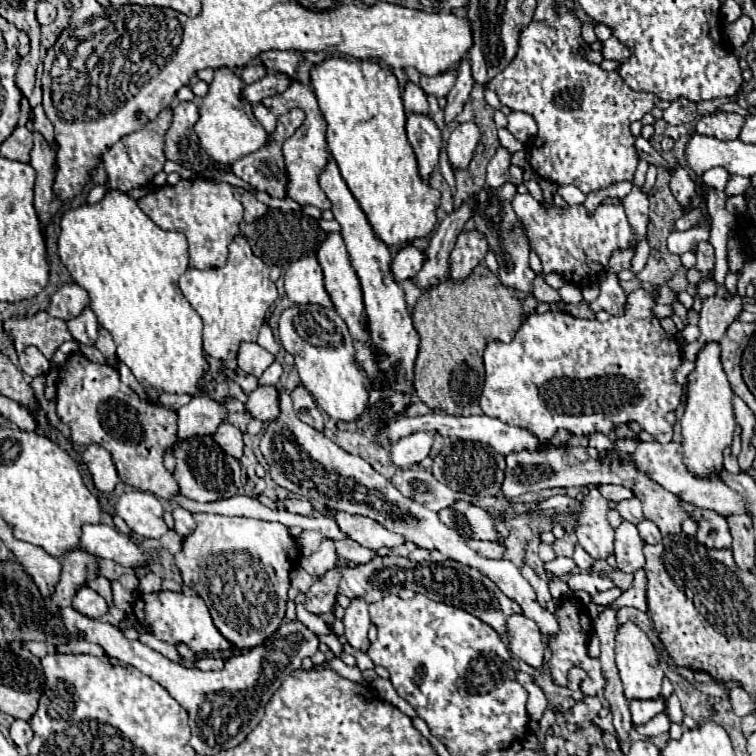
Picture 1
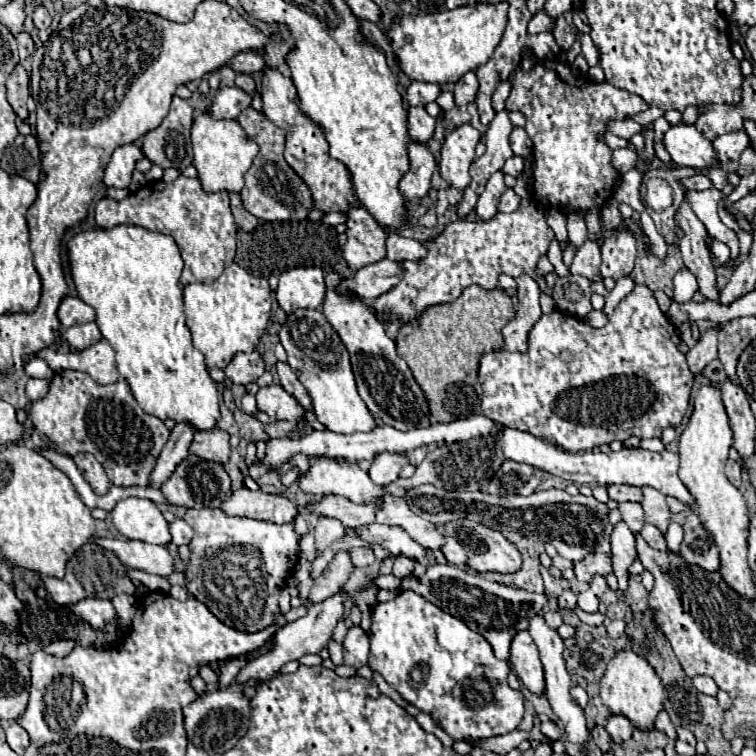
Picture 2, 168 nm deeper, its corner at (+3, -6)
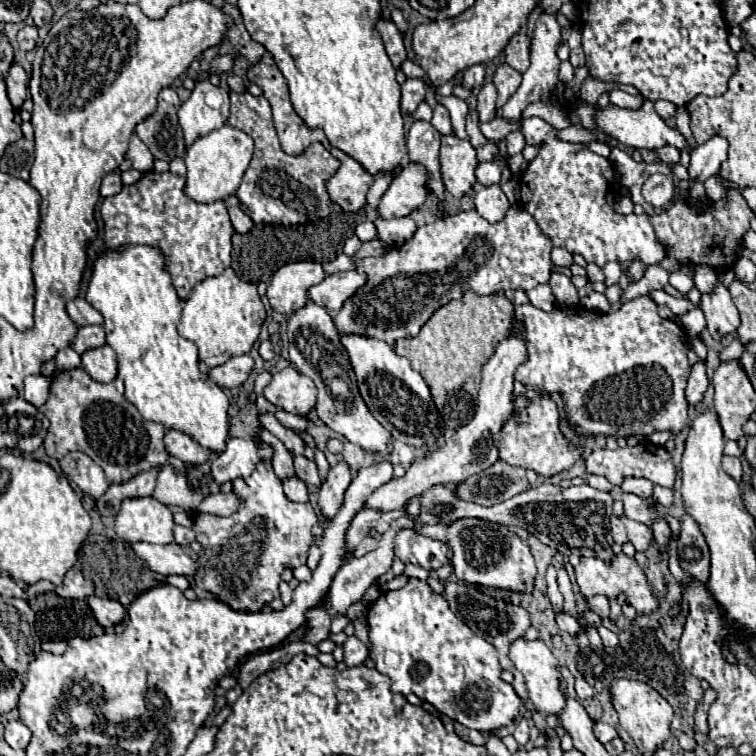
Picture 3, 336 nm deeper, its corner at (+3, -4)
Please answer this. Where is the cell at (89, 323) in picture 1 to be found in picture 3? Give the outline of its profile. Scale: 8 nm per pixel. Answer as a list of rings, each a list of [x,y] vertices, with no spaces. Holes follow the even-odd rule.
[[[81,326],[77,336],[71,342],[71,348],[77,354],[83,354],[85,350],[99,348],[103,344],[105,344],[105,330],[103,330],[103,326]]]

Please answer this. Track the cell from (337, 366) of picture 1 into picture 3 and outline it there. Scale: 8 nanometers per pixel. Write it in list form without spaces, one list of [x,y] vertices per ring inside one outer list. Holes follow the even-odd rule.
[[[309,302],[301,310],[297,310],[287,320],[287,338],[289,338],[289,360],[291,364],[305,376],[309,376],[319,394],[317,394],[317,416],[337,434],[345,436],[349,442],[361,446],[367,452],[391,452],[391,440],[387,430],[375,420],[375,416],[367,410],[355,382],[355,374],[351,370],[349,354],[339,340],[339,332],[323,306]]]

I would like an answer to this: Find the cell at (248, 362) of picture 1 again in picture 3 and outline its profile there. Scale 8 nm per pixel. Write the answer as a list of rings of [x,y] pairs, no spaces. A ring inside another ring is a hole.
[[[241,354],[229,358],[225,364],[217,368],[211,368],[209,378],[221,388],[233,388],[233,386],[241,386],[249,378],[251,368],[253,368],[253,358],[249,354]]]

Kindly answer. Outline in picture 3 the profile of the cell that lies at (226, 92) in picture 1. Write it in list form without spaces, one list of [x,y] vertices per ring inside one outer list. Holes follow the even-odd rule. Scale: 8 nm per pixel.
[[[225,124],[219,130],[213,130],[201,138],[197,138],[185,154],[187,164],[187,194],[195,202],[215,202],[225,200],[227,196],[235,194],[241,178],[251,162],[253,156],[253,140],[241,130],[235,130],[233,126]]]

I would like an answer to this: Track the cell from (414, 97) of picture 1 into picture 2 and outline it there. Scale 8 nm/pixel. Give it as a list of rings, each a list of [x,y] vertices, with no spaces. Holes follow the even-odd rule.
[[[421,106],[409,108],[409,136],[413,142],[427,144],[433,136],[433,128],[435,128],[435,118],[431,118],[425,112],[425,108]]]

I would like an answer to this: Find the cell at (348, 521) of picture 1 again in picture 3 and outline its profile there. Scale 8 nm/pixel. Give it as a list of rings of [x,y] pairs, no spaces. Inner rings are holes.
[[[403,528],[395,536],[395,556],[405,564],[413,562],[425,570],[437,570],[449,562],[449,546],[439,540],[421,536],[415,530]]]

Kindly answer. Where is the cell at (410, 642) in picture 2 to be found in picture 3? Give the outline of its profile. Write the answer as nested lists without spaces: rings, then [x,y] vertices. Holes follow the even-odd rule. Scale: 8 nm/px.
[[[411,578],[401,590],[383,592],[379,600],[369,606],[367,626],[371,642],[369,658],[375,662],[375,668],[381,674],[391,678],[391,690],[403,696],[413,692],[421,700],[433,704],[441,714],[479,732],[495,732],[499,728],[511,726],[519,716],[523,702],[515,694],[513,686],[501,680],[503,668],[497,660],[495,648],[475,632],[471,632],[449,610],[447,602],[439,594],[435,594],[423,580]]]

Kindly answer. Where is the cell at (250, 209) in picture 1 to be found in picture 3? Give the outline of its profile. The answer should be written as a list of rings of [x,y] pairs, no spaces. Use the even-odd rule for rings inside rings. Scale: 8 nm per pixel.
[[[229,196],[229,198],[225,200],[225,204],[227,204],[229,216],[231,216],[231,224],[233,224],[235,232],[245,234],[247,230],[251,230],[251,228],[253,228],[253,220],[251,220],[243,210],[241,210],[237,196]]]

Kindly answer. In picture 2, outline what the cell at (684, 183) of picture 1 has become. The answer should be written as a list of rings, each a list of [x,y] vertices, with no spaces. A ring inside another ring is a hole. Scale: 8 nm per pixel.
[[[683,200],[683,204],[679,206],[675,220],[677,220],[677,226],[681,226],[685,230],[685,236],[679,242],[683,264],[695,274],[695,278],[699,282],[699,292],[703,296],[707,296],[709,300],[715,300],[715,296],[719,296],[715,266],[713,266],[713,262],[709,258],[709,250],[705,248],[705,242],[703,242],[707,236],[707,230],[703,226],[703,222],[691,210],[687,200]]]

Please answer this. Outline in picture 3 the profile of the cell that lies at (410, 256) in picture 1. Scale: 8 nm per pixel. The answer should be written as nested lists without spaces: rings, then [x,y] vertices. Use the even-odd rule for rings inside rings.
[[[359,270],[351,272],[337,272],[325,276],[325,280],[319,286],[313,286],[309,290],[311,302],[327,308],[327,310],[341,310],[347,298],[357,294],[359,288],[367,284],[367,274]]]

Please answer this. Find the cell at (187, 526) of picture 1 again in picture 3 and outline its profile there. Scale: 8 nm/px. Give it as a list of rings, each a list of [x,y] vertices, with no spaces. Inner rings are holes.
[[[175,526],[175,542],[177,544],[181,544],[181,546],[187,546],[187,544],[191,544],[193,540],[195,540],[195,534],[193,534],[193,530],[191,528],[185,528],[185,526]]]

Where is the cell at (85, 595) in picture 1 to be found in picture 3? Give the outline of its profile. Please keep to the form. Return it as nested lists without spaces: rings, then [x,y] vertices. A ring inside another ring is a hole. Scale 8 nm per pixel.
[[[91,596],[91,598],[87,598],[87,604],[89,604],[89,608],[93,610],[95,620],[97,620],[103,628],[121,624],[121,622],[125,620],[125,608],[123,608],[117,600]]]

